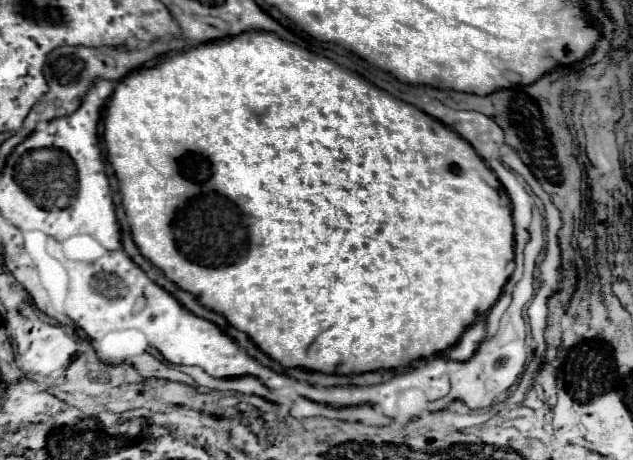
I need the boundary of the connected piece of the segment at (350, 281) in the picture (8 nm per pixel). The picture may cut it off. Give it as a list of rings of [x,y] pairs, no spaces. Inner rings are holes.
[[[246,31],[238,37],[228,37],[222,41],[210,41],[202,43],[190,49],[184,49],[176,53],[174,57],[164,57],[158,61],[156,67],[142,67],[138,71],[132,71],[126,75],[114,89],[112,97],[108,99],[106,113],[104,113],[104,143],[108,149],[108,161],[120,181],[120,193],[122,193],[122,205],[126,209],[126,217],[132,229],[134,243],[138,245],[140,253],[150,259],[158,269],[164,271],[164,275],[176,283],[180,289],[192,293],[194,297],[200,297],[200,303],[220,315],[226,317],[226,321],[236,327],[238,331],[244,331],[268,357],[278,361],[282,367],[298,367],[308,371],[320,371],[320,373],[336,373],[336,375],[358,375],[366,371],[378,371],[378,369],[406,369],[418,359],[434,357],[436,353],[442,353],[458,343],[462,333],[480,317],[486,315],[486,311],[496,303],[500,297],[508,277],[514,271],[514,227],[512,227],[512,203],[508,193],[504,191],[502,183],[494,175],[492,169],[484,165],[484,161],[476,155],[474,147],[462,139],[456,131],[440,123],[438,119],[426,115],[418,107],[404,103],[390,93],[378,89],[376,85],[368,83],[366,79],[358,77],[350,69],[344,69],[342,65],[334,63],[328,57],[320,57],[316,53],[310,53],[308,49],[302,49],[290,41],[284,41],[276,37],[274,33],[264,31]]]

